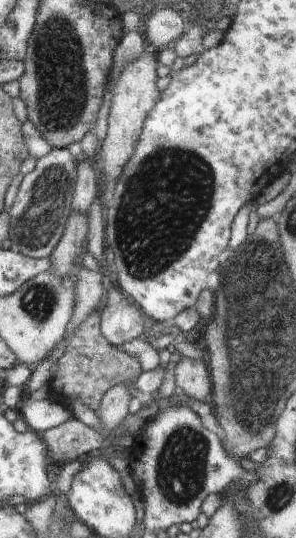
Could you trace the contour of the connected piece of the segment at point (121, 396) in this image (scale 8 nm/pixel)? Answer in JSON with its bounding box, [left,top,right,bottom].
[95,383,133,433]

